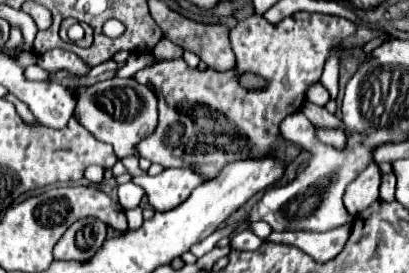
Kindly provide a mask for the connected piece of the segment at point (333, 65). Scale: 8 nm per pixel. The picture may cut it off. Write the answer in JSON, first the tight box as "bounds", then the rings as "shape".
{"bounds":[321,47,339,99],"shape":[[[333,47],[327,61],[325,61],[323,75],[321,75],[321,83],[331,93],[331,99],[337,97],[337,81],[339,81],[339,69],[337,69],[337,57],[335,55],[337,55],[337,49]]]}

